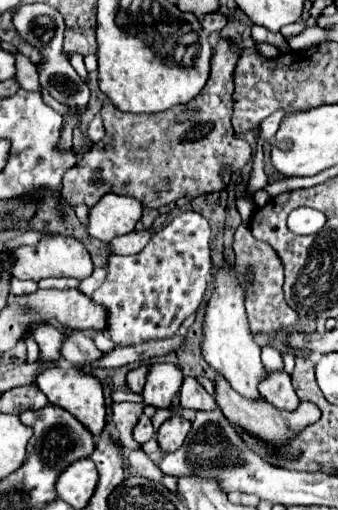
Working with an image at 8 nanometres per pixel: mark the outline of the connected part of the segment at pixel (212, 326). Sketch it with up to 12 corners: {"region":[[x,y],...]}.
{"region":[[252,266],[214,274],[204,360],[232,388],[258,398],[260,346],[244,310]]}

